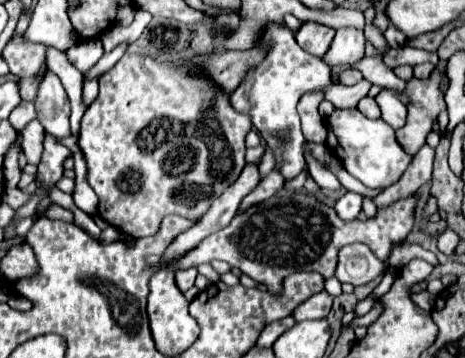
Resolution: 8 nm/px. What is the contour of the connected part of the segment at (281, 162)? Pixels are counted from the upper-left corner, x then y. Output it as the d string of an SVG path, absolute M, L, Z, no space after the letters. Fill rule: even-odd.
M269 24L259 42L271 44L271 52L267 54L267 60L259 64L259 68L253 68L253 72L245 76L243 84L231 94L231 104L235 104L239 112L247 112L251 116L253 126L263 136L267 146L273 150L275 170L279 170L283 180L287 182L305 170L305 158L303 158L305 138L301 134L299 114L295 108L299 98L309 90L323 88L325 98L333 102L337 108L351 108L357 106L357 102L367 96L372 85L365 79L353 86L335 84L331 80L329 66L321 58L299 48L293 32L285 24Z

